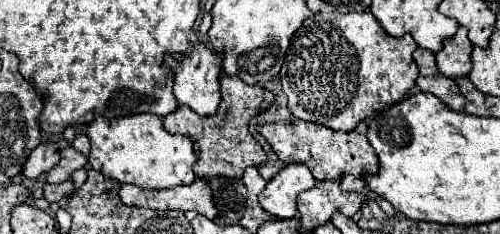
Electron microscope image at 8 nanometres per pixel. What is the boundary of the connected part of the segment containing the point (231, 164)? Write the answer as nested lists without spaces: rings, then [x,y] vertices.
[[[224,76],[220,80],[220,106],[214,116],[200,118],[196,112],[190,108],[180,108],[168,116],[164,116],[164,128],[170,134],[182,134],[188,136],[193,142],[197,160],[193,167],[194,174],[198,178],[208,178],[208,176],[226,176],[226,178],[242,178],[244,170],[248,166],[262,166],[266,164],[266,152],[262,146],[252,138],[248,132],[248,122],[262,114],[272,102],[274,94],[268,92],[262,86],[248,86],[236,76]]]

